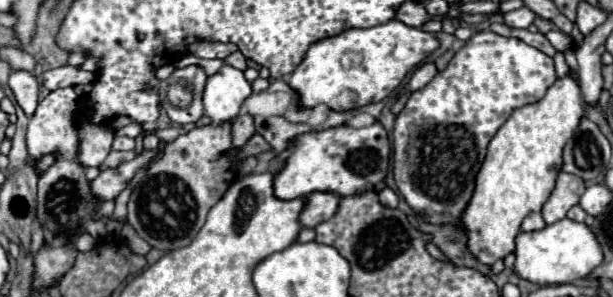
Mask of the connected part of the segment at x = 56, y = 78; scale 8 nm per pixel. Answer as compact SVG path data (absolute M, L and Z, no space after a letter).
M59 67L45 71L45 89L55 91L61 87L71 87L71 85L85 85L95 79L95 73L79 71L79 67Z

